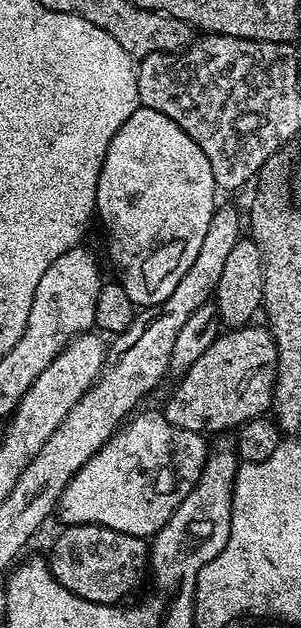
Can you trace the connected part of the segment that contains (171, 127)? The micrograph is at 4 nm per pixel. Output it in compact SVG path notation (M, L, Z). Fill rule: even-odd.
M141 106L129 114L121 130L113 134L97 182L95 211L98 223L99 220L103 223L111 239L111 252L119 267L118 283L140 309L154 308L165 302L165 298L173 294L177 282L185 278L185 270L193 266L193 258L197 258L197 250L201 250L201 242L217 207L215 195L213 166L209 166L205 150L201 150L201 146L197 146L197 142L173 122L173 118L165 118L165 114Z

